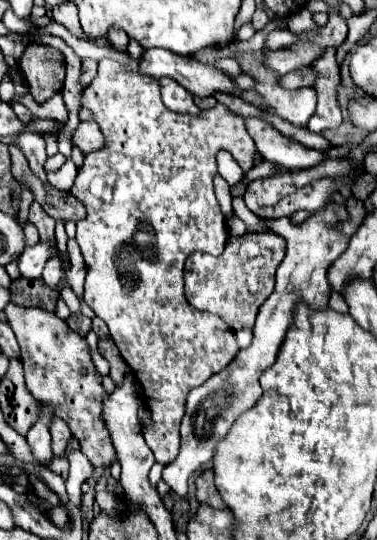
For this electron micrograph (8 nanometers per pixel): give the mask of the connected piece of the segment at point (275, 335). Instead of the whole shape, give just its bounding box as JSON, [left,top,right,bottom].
[163,206,349,498]

